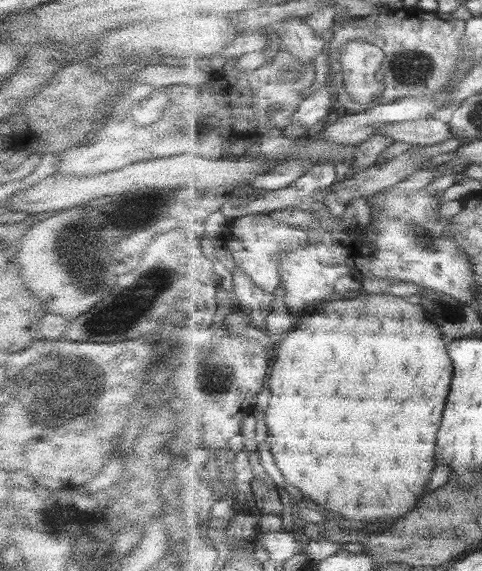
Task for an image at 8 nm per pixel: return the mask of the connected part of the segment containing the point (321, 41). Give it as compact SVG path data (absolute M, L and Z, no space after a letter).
M306 17L289 18L276 27L282 47L304 63L315 65L316 59L327 49L329 36L321 35L312 25L306 24Z

